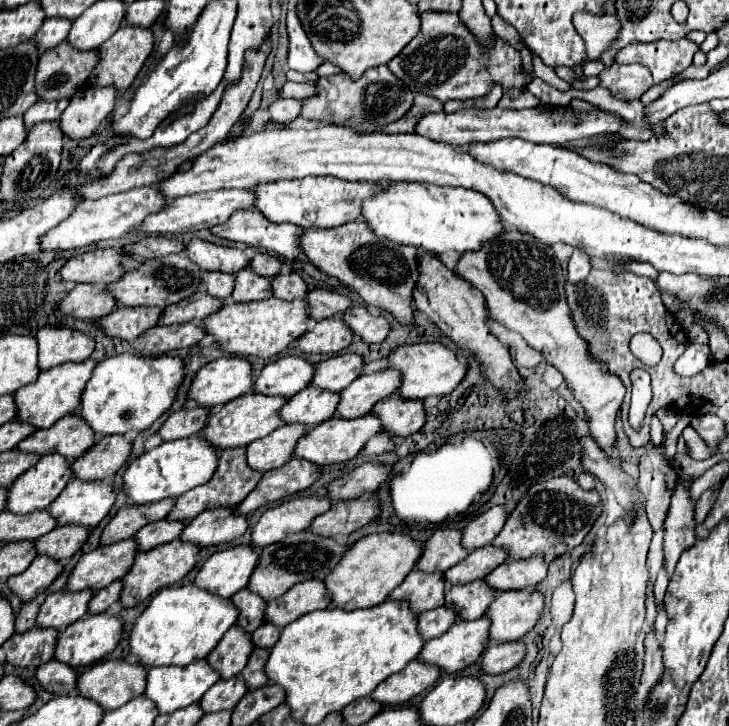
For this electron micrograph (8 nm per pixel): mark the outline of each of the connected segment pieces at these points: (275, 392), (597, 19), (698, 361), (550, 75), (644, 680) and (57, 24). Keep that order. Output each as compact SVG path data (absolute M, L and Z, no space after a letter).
M282 356L264 366L254 382L254 390L266 396L292 398L296 392L310 386L316 366L302 356Z
M576 12L574 26L578 34L584 38L586 56L602 54L602 48L618 36L618 20L614 14L590 14L590 12Z
M690 344L690 348L686 348L686 352L674 362L674 372L678 376L694 376L698 372L702 372L708 364L710 364L710 348L704 344Z
M532 54L532 68L534 68L534 74L536 74L538 78L542 78L544 82L548 82L550 86L554 86L554 88L558 88L558 90L570 88L570 84L564 82L564 80L560 80L560 78L556 76L554 68L546 66L546 64L540 60L540 56L536 56L536 54Z
M650 628L644 640L644 670L640 676L640 684L638 684L638 696L640 700L646 700L646 696L650 694L650 688L654 684L654 680L658 680L658 676L662 674L662 650L660 650L660 642L656 638L656 630Z
M46 18L34 40L36 40L38 48L42 48L42 52L44 52L46 48L54 48L60 42L64 42L68 32L70 32L70 28L72 28L72 20L66 20L66 18Z

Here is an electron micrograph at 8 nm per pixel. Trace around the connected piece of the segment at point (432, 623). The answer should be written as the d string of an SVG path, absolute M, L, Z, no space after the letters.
M434 608L430 612L422 612L418 618L418 632L424 640L432 640L442 636L454 622L458 620L458 612L452 608Z

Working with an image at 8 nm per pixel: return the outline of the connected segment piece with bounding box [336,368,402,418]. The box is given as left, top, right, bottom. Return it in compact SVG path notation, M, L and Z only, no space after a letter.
M384 368L372 374L358 376L348 388L340 392L342 404L338 404L338 416L358 418L372 412L374 404L384 396L396 392L402 384L402 374L396 368Z

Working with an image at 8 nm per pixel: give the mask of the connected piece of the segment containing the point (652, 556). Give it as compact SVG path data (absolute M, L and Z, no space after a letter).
M664 526L655 531L651 540L650 550L647 559L647 568L649 573L649 583L654 584L657 578L658 571L662 568L663 562L663 537Z

